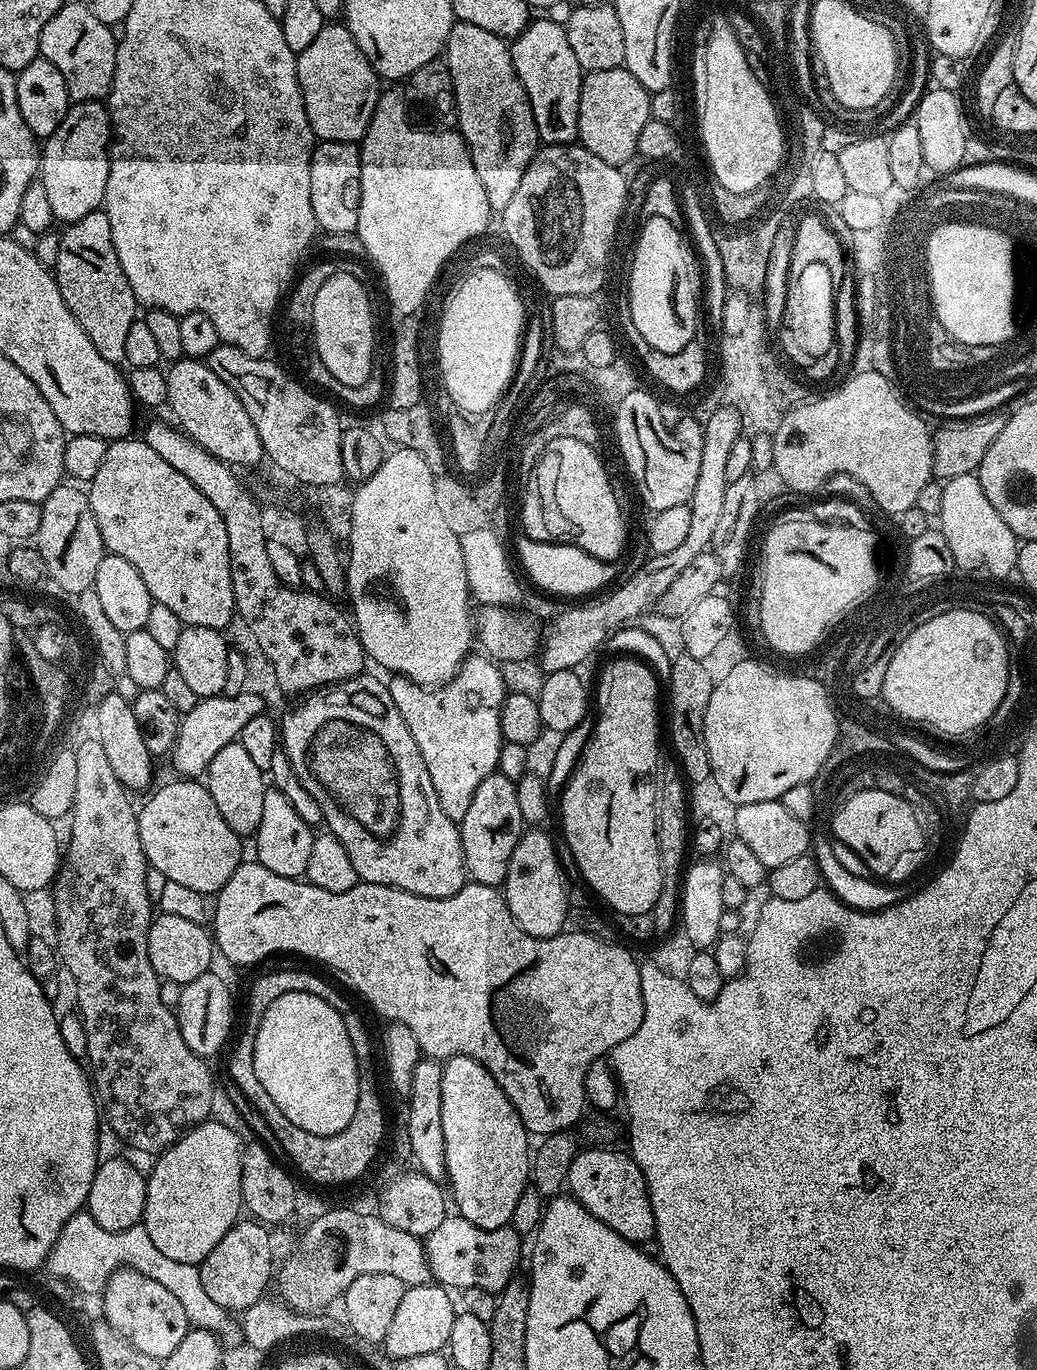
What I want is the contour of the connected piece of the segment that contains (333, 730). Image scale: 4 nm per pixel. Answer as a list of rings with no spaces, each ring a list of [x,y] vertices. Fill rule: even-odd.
[[[361,674],[351,676],[349,680],[341,680],[339,684],[333,684],[327,690],[313,691],[305,695],[304,700],[297,708],[292,708],[278,724],[278,740],[282,745],[282,751],[286,758],[290,758],[290,766],[294,766],[294,774],[298,774],[302,786],[318,802],[318,806],[324,815],[324,824],[327,831],[346,846],[346,854],[350,854],[350,862],[354,862],[354,870],[357,877],[365,884],[381,884],[382,886],[394,886],[406,890],[410,894],[418,894],[426,898],[446,898],[458,894],[466,883],[464,870],[464,855],[462,854],[462,842],[460,841],[460,829],[457,821],[446,818],[442,814],[442,805],[438,802],[438,794],[434,794],[434,786],[430,782],[430,770],[426,770],[426,762],[422,762],[422,754],[418,754],[418,746],[414,738],[410,738],[410,730],[406,730],[406,722],[398,714],[398,706],[394,706],[394,698],[390,698],[390,690],[387,683],[376,676]],[[308,732],[316,732],[308,740]]]

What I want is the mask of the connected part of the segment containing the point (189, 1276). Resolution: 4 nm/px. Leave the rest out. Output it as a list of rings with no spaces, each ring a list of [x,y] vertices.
[[[87,1210],[78,1211],[66,1222],[46,1261],[47,1275],[64,1280],[81,1293],[103,1293],[108,1287],[108,1279],[120,1268],[136,1268],[142,1274],[154,1278],[154,1282],[166,1286],[166,1290],[170,1290],[170,1294],[174,1294],[174,1298],[182,1302],[182,1310],[186,1310],[186,1318],[192,1328],[212,1332],[225,1341],[232,1340],[235,1336],[237,1338],[237,1321],[222,1306],[218,1306],[218,1302],[207,1296],[199,1267],[190,1262],[174,1262],[174,1258],[166,1258],[166,1254],[162,1254],[162,1250],[154,1246],[150,1234],[146,1234],[143,1223],[130,1226],[130,1230],[111,1232],[102,1230],[102,1226],[98,1226],[98,1222],[90,1218]]]

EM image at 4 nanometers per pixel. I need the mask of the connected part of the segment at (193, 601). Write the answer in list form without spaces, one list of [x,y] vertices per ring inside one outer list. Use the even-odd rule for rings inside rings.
[[[125,438],[113,440],[106,450],[106,458],[102,458],[102,466],[98,474],[87,485],[90,510],[94,514],[94,522],[98,522],[98,530],[102,530],[102,542],[111,555],[126,558],[130,566],[142,574],[142,582],[146,582],[146,590],[150,590],[153,601],[167,606],[178,614],[178,618],[187,626],[210,626],[227,629],[232,616],[237,615],[234,598],[234,582],[230,578],[230,542],[226,538],[226,522],[222,522],[222,514],[166,458],[162,458],[142,438]]]

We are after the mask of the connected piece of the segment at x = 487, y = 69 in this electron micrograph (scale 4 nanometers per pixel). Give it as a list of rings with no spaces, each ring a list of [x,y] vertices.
[[[453,23],[446,45],[446,63],[452,75],[452,93],[456,96],[454,113],[460,119],[458,131],[468,144],[474,170],[478,170],[490,206],[503,210],[510,206],[510,198],[514,198],[522,183],[522,174],[526,174],[538,151],[534,114],[514,70],[509,41],[478,26]]]

